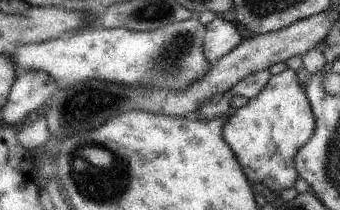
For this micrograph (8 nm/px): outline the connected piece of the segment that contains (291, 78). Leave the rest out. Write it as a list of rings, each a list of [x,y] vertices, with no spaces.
[[[288,67],[277,75],[271,75],[266,86],[246,106],[228,117],[223,132],[224,140],[234,150],[246,178],[254,184],[264,184],[274,194],[280,194],[280,190],[293,192],[294,182],[299,177],[295,156],[308,144],[314,129],[314,113],[305,86],[299,82],[297,71]]]

